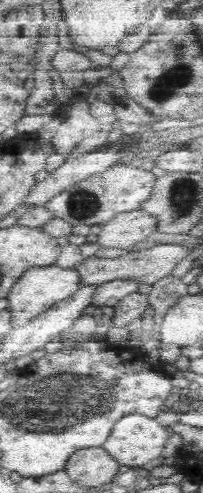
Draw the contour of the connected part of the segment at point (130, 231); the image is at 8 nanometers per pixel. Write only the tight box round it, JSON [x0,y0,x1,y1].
[96,210,155,249]

